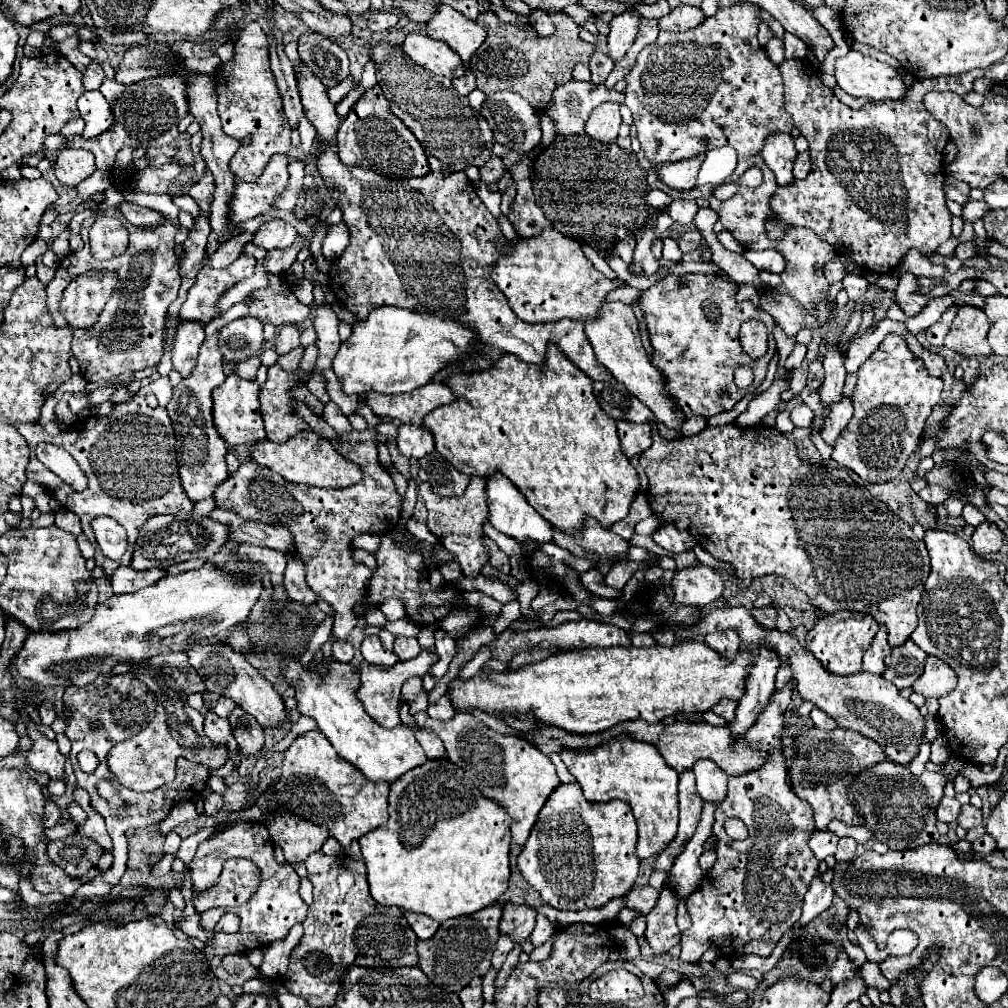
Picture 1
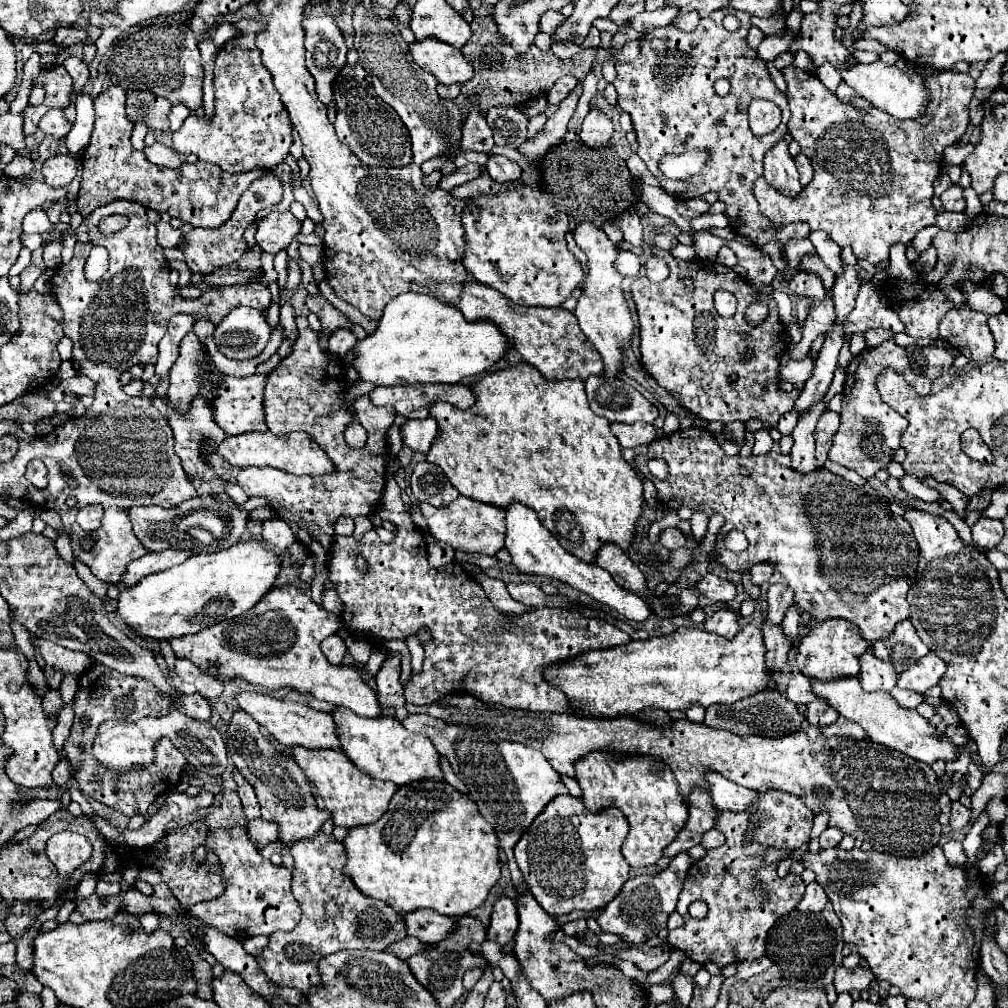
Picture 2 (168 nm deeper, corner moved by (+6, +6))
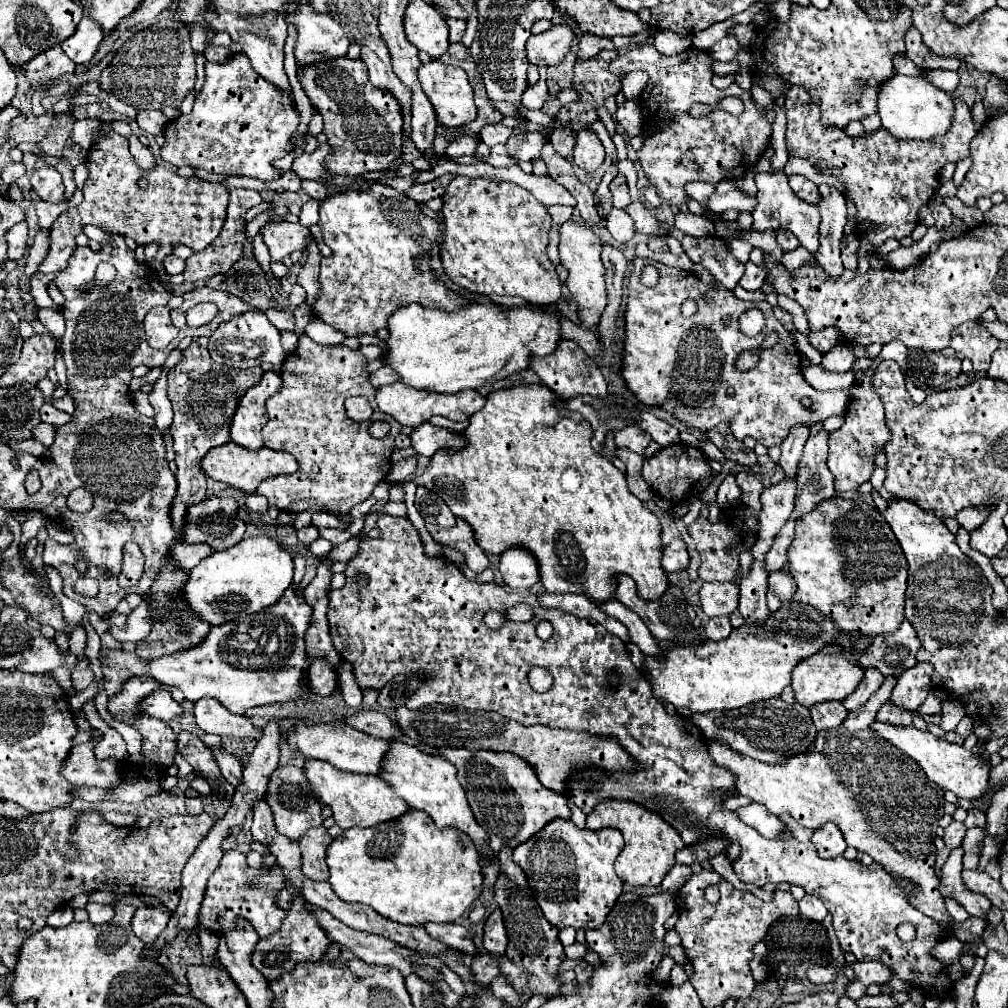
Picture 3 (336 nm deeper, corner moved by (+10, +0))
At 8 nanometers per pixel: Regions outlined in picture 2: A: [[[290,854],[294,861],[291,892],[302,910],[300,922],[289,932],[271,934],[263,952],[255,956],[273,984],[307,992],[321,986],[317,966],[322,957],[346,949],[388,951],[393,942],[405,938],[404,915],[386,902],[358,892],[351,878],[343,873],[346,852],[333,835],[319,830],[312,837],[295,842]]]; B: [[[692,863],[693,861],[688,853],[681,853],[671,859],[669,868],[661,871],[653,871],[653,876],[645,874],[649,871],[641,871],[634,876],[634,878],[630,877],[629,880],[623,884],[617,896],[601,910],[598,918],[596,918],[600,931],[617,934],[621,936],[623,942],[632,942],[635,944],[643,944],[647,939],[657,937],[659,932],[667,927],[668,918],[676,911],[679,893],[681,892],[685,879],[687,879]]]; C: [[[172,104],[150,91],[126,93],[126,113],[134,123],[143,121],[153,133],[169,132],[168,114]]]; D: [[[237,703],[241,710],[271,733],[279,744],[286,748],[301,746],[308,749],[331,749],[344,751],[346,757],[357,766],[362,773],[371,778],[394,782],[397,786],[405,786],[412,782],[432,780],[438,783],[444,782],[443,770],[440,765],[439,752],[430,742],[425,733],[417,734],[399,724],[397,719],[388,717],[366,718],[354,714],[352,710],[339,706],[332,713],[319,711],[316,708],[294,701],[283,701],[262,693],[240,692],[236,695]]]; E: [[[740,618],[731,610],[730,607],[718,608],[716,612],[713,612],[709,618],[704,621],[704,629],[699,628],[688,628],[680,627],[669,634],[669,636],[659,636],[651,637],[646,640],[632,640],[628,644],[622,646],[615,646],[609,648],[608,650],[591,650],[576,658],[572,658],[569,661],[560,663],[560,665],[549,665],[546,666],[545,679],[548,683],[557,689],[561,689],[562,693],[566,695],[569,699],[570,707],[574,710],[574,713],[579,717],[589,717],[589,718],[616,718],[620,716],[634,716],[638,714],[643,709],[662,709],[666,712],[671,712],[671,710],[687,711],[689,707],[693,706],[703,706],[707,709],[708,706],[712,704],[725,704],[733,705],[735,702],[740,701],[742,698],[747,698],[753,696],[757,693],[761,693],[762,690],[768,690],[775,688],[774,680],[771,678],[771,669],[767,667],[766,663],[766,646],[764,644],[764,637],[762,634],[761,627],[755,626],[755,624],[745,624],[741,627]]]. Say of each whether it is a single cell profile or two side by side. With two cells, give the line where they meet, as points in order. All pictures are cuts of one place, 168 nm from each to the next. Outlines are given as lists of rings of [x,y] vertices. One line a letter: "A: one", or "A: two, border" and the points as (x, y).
A: one
B: one
C: one
D: two, border (332, 713), (336, 732), (342, 750)
E: two, border (742, 627), (734, 636), (729, 638), (706, 631), (704, 628)

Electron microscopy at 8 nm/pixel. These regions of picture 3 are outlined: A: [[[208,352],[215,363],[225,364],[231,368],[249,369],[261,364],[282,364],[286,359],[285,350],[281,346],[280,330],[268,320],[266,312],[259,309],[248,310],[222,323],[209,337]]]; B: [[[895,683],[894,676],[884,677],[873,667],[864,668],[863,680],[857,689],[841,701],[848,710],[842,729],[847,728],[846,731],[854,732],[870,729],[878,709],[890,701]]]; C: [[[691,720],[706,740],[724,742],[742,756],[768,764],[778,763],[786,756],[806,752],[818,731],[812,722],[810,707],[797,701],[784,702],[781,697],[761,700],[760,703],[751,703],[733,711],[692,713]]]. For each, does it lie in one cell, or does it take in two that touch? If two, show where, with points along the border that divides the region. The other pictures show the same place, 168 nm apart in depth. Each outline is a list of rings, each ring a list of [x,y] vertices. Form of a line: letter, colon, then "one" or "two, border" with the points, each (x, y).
A: one
B: two, border (884, 677), (881, 684), (863, 703), (848, 711)
C: one

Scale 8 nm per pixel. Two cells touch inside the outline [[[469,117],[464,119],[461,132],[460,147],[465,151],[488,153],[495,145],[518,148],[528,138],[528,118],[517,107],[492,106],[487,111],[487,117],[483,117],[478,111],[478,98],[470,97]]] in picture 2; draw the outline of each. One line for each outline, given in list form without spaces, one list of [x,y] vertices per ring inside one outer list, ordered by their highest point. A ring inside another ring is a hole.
[[[470,97],[469,117],[464,119],[460,147],[465,151],[488,153],[496,145],[493,132],[487,125],[486,117],[478,111],[478,98]]]
[[[492,106],[486,121],[496,145],[518,148],[528,138],[528,118],[517,107]]]

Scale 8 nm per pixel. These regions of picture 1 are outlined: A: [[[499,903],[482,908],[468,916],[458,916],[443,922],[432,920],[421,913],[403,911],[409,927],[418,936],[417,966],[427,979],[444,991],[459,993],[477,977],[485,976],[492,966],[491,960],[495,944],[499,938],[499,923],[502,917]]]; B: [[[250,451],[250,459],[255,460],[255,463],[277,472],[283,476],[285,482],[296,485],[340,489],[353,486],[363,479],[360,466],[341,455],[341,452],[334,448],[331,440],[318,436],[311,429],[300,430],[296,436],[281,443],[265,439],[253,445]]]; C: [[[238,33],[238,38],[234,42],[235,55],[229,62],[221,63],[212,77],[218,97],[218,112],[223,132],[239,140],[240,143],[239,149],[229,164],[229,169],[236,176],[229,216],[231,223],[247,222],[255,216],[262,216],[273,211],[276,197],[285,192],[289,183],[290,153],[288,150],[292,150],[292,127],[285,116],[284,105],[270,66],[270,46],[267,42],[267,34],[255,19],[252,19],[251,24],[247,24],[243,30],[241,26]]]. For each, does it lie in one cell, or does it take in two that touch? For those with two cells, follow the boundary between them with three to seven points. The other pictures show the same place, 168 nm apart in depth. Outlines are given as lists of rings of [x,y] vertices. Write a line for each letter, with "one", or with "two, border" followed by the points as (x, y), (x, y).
A: two, border (440, 923), (437, 931), (431, 937), (418, 941)
B: one
C: two, border (287, 152), (275, 153), (253, 181), (243, 183), (236, 179)

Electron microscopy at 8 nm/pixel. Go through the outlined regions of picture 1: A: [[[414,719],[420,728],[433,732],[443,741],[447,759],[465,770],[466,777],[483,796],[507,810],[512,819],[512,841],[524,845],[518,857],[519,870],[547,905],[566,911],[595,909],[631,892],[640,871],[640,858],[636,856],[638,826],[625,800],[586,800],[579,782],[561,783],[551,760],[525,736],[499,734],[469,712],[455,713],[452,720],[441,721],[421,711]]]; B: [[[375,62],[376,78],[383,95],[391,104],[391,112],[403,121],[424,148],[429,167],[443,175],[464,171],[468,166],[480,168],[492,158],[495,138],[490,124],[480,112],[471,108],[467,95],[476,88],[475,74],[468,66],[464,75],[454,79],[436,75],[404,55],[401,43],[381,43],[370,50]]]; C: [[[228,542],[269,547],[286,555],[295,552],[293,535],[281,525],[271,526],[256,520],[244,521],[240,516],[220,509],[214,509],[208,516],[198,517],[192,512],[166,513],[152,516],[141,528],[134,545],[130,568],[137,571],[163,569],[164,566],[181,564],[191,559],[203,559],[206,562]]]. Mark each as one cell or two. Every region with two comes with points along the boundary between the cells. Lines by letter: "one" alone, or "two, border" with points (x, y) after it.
A: two, border (562, 783), (548, 795), (538, 811), (536, 820), (531, 826), (524, 845)
B: two, border (452, 79), (452, 87), (460, 95), (466, 97)
C: two, border (207, 517), (222, 522), (226, 526), (226, 542)

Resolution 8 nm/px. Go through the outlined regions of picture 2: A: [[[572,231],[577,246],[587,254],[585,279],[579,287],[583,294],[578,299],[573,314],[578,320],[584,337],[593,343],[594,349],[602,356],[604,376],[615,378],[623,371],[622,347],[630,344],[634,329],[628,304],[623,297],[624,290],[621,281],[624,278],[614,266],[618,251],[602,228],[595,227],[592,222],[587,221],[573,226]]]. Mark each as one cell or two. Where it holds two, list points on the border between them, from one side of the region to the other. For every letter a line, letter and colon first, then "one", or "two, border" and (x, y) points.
A: one

